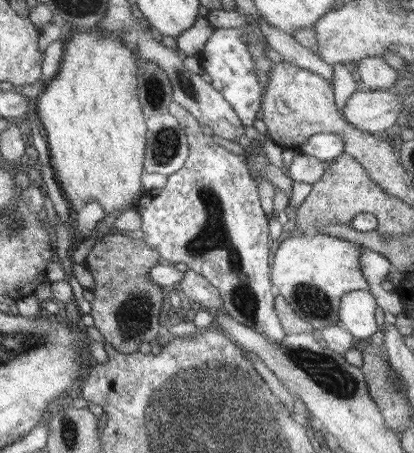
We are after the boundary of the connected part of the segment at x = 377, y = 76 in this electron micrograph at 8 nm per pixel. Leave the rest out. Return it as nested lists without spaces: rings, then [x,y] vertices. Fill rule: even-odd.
[[[373,55],[367,58],[362,58],[354,68],[359,74],[359,82],[361,87],[367,88],[370,91],[377,89],[393,88],[393,80],[395,80],[395,70],[389,68],[380,56]]]

